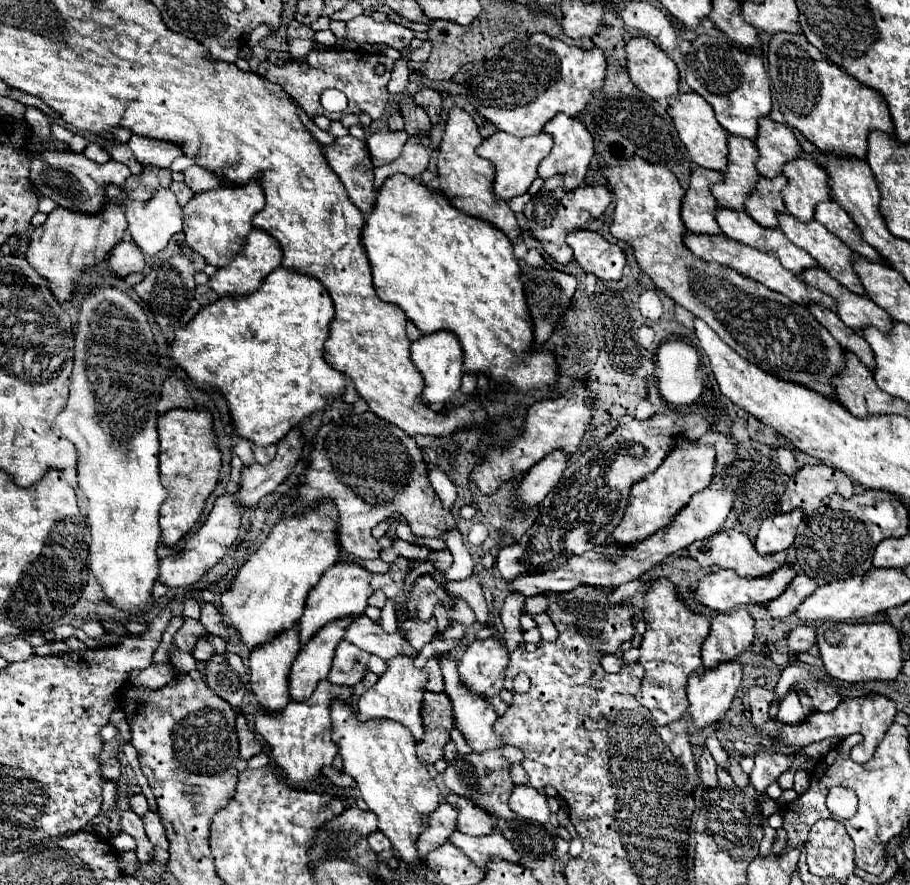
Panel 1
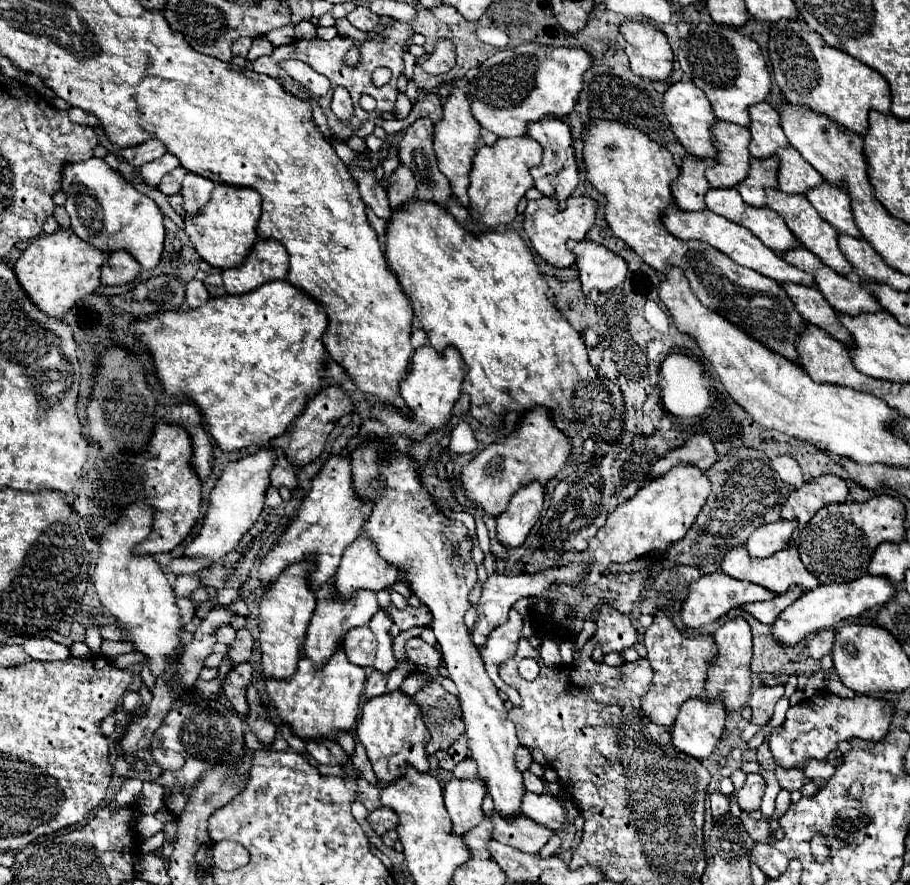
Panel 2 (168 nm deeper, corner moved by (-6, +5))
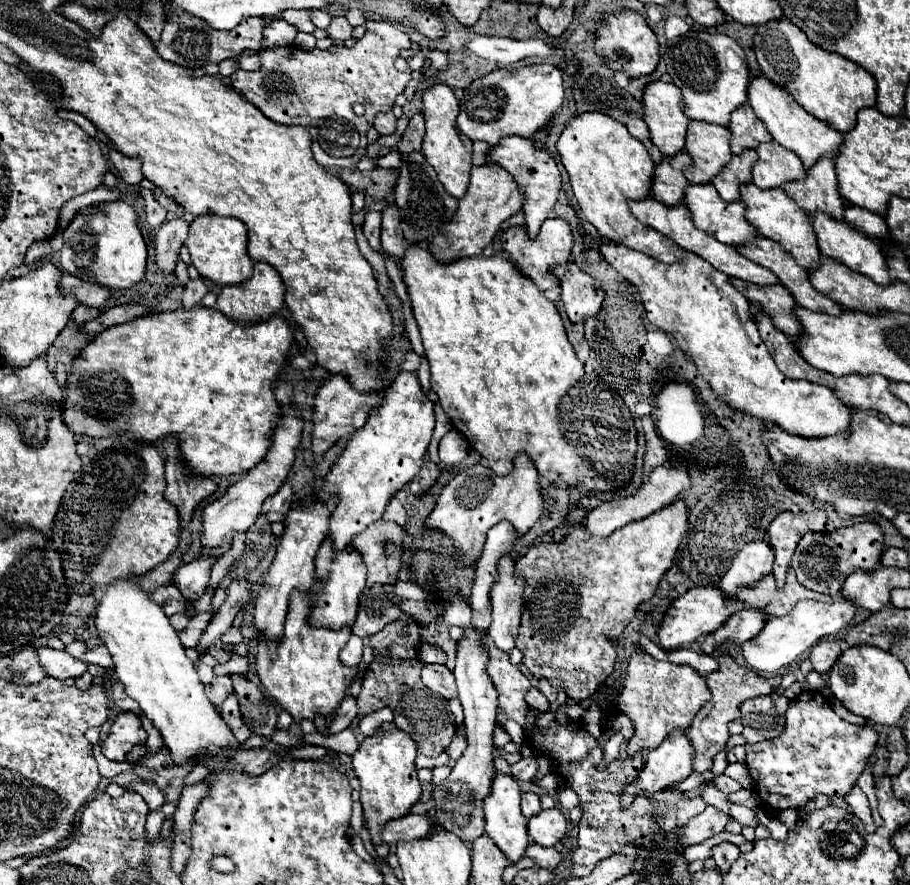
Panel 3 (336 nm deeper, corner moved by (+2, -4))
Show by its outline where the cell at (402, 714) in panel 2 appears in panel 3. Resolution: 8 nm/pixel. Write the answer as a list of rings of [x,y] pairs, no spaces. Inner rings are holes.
[[[383,724],[375,736],[365,738],[363,744],[359,746],[359,750],[353,754],[353,770],[361,782],[361,804],[363,804],[363,816],[365,816],[365,826],[371,834],[371,842],[375,846],[375,850],[389,850],[389,846],[381,840],[381,828],[383,824],[387,824],[393,818],[401,818],[405,816],[411,806],[415,806],[421,798],[421,782],[417,780],[415,774],[415,760],[417,750],[415,750],[415,742],[409,738],[409,734],[403,734],[395,724]]]

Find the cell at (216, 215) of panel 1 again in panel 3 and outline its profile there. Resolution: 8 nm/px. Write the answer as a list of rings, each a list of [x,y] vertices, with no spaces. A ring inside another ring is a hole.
[[[197,216],[189,226],[189,238],[185,242],[191,252],[191,262],[201,278],[211,280],[219,286],[235,286],[251,278],[253,260],[247,254],[247,226],[237,218],[225,216]]]

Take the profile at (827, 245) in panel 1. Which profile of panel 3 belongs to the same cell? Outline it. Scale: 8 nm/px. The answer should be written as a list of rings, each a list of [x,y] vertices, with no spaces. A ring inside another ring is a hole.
[[[749,182],[741,186],[741,200],[745,202],[745,218],[751,226],[755,226],[757,234],[777,242],[801,268],[815,270],[815,266],[819,264],[821,252],[817,248],[813,226],[809,222],[809,216],[795,202],[791,202],[791,198],[785,194],[783,188],[761,190]]]

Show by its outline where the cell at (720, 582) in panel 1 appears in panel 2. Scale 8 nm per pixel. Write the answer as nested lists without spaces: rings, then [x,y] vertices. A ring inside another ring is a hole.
[[[711,573],[711,575],[703,575],[701,579],[697,579],[695,583],[691,583],[689,595],[683,603],[683,623],[691,629],[701,627],[705,623],[711,623],[715,619],[719,619],[721,615],[725,615],[729,609],[733,607],[741,607],[745,603],[755,603],[755,601],[765,601],[765,599],[773,599],[777,593],[769,593],[769,589],[761,589],[759,585],[753,585],[749,581],[737,581],[725,573]]]

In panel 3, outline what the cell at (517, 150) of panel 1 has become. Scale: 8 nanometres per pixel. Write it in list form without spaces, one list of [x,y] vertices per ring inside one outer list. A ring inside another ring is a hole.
[[[475,166],[471,170],[471,182],[465,192],[465,196],[459,200],[457,214],[453,214],[451,222],[443,226],[443,232],[433,236],[429,242],[429,250],[433,256],[443,262],[455,262],[459,258],[469,258],[469,256],[481,256],[483,248],[491,244],[493,236],[497,234],[499,226],[509,220],[513,214],[521,210],[521,192],[517,190],[517,184],[513,182],[511,174],[505,172],[501,166]]]

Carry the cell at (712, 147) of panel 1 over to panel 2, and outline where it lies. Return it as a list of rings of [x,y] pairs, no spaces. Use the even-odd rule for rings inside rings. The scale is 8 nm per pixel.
[[[691,81],[673,83],[665,91],[663,111],[673,127],[673,133],[677,135],[681,145],[687,149],[687,153],[691,153],[695,157],[717,157],[717,149],[713,145],[713,133],[711,133],[713,125],[717,123],[717,117],[709,105],[705,93],[701,93],[701,89],[697,89]]]

